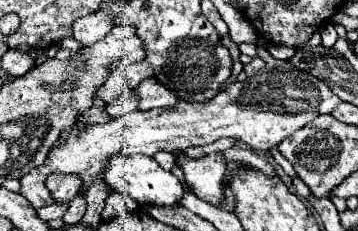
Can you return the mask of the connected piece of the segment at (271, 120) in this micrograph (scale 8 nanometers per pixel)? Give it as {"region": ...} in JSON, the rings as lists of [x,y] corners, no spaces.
{"region":[[[268,56],[266,66],[260,72],[248,76],[244,82],[228,84],[226,90],[222,90],[214,100],[206,104],[188,104],[178,100],[170,108],[132,112],[106,124],[72,130],[62,144],[56,144],[50,150],[42,166],[20,178],[20,194],[36,210],[52,204],[52,196],[46,188],[46,178],[53,169],[67,169],[67,173],[77,174],[87,191],[104,169],[108,158],[118,152],[154,156],[156,152],[176,152],[190,146],[212,144],[220,138],[236,138],[254,150],[270,150],[316,116],[330,114],[338,104],[340,98],[330,88],[324,88],[322,80],[294,68],[290,62],[274,60]]]}

